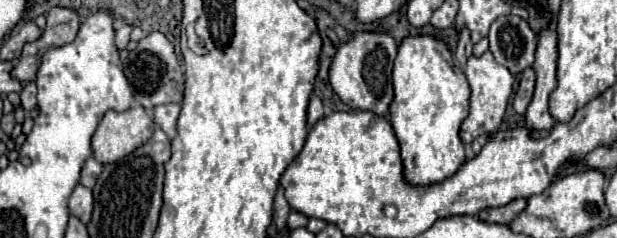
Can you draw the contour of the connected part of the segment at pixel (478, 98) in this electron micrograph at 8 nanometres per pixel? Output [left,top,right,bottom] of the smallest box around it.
[462,51,514,137]

